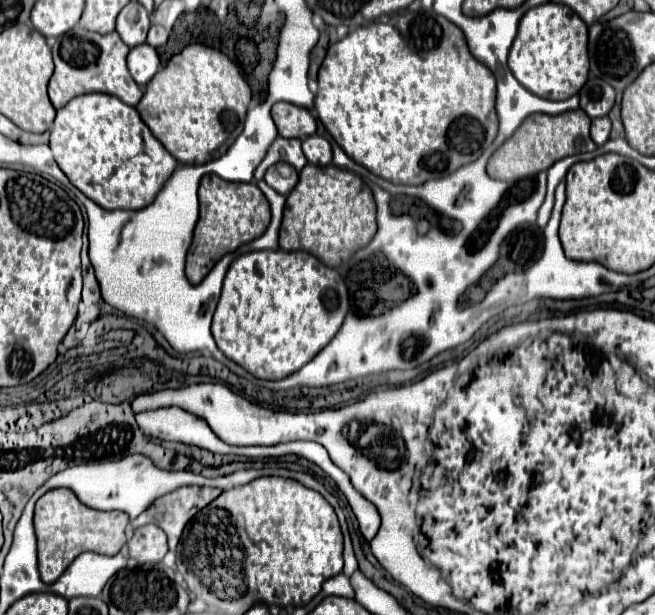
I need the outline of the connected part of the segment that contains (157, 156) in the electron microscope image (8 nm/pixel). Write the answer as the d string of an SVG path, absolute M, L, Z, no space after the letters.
M88 93L68 101L54 119L50 149L70 183L102 209L150 205L176 169L176 159L142 123L136 107L106 93Z

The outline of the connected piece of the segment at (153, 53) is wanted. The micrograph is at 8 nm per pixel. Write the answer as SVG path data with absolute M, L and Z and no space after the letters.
M142 43L142 45L130 49L130 53L128 53L128 69L130 69L132 79L140 87L144 87L154 77L158 67L160 67L158 51L154 47L150 47L148 43Z

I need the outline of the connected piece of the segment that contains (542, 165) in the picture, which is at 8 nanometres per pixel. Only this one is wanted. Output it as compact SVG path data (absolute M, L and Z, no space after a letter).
M582 109L566 111L562 115L534 113L526 117L524 123L516 129L516 133L492 153L488 161L488 175L498 181L520 181L540 171L546 171L562 157L576 155L580 149L586 149L588 143L592 143L590 117L584 115Z

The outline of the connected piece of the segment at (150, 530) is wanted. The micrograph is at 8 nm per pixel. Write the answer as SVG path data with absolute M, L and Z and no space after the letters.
M144 525L134 531L134 537L128 541L130 557L138 563L158 563L168 551L166 533L156 525Z

